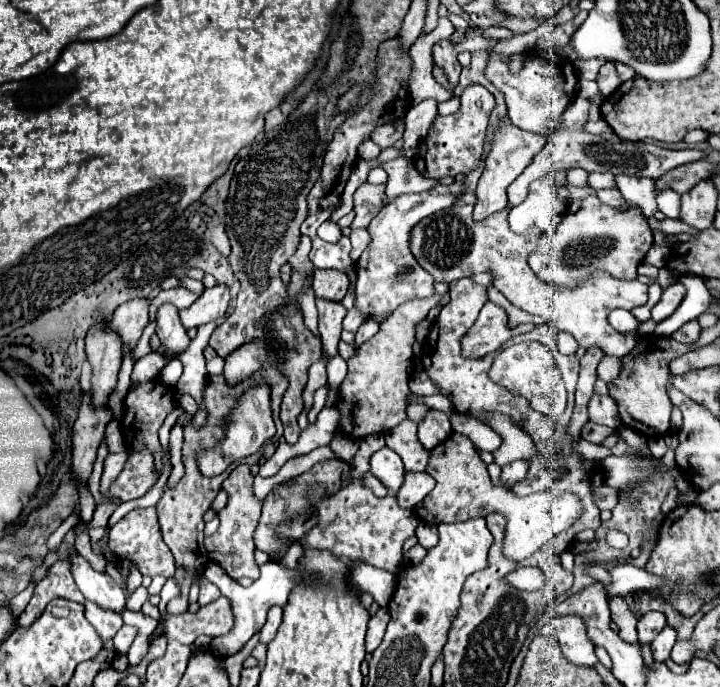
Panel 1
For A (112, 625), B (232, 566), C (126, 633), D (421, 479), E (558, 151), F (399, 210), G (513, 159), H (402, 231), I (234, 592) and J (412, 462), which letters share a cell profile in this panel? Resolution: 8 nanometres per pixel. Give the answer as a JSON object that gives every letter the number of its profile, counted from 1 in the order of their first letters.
{"A":1,"B":2,"C":3,"D":4,"E":5,"F":6,"G":7,"H":6,"I":8,"J":9}

